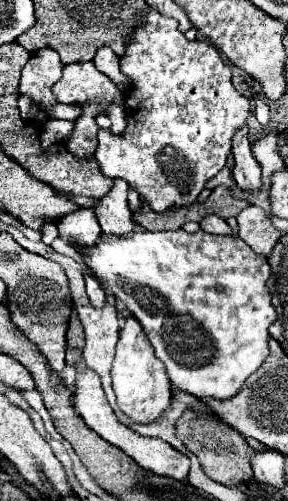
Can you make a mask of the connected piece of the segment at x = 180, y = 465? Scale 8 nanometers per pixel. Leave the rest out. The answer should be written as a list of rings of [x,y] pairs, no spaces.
[[[85,364],[79,366],[77,370],[77,378],[75,378],[75,392],[73,392],[73,408],[75,412],[85,420],[85,424],[89,428],[93,428],[103,440],[107,440],[109,444],[121,448],[127,456],[131,456],[141,468],[145,470],[151,470],[159,476],[169,476],[169,478],[175,478],[175,480],[181,480],[185,482],[187,478],[187,472],[189,472],[189,458],[175,450],[169,442],[161,440],[161,438],[149,438],[149,436],[141,436],[137,434],[135,430],[131,430],[129,426],[121,424],[119,418],[115,416],[113,408],[109,406],[107,398],[105,398],[105,392],[101,388],[101,380],[97,376],[97,372],[93,372],[91,368],[87,368]]]

